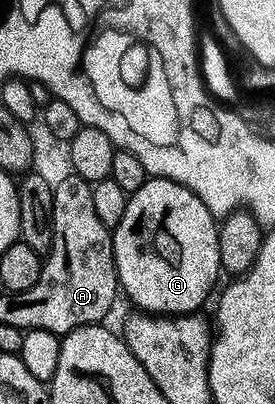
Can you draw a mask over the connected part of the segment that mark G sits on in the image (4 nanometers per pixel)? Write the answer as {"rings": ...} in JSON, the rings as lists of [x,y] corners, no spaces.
{"rings":[[[149,177],[139,190],[130,194],[127,207],[124,208],[123,218],[120,219],[117,226],[112,230],[113,253],[118,277],[118,284],[122,292],[127,293],[128,297],[136,304],[134,305],[142,312],[148,312],[154,315],[182,316],[191,315],[198,312],[198,309],[208,297],[218,275],[221,275],[222,266],[220,263],[219,249],[219,225],[216,216],[212,214],[209,208],[195,196],[185,185],[177,184],[174,180],[166,177]]]}

